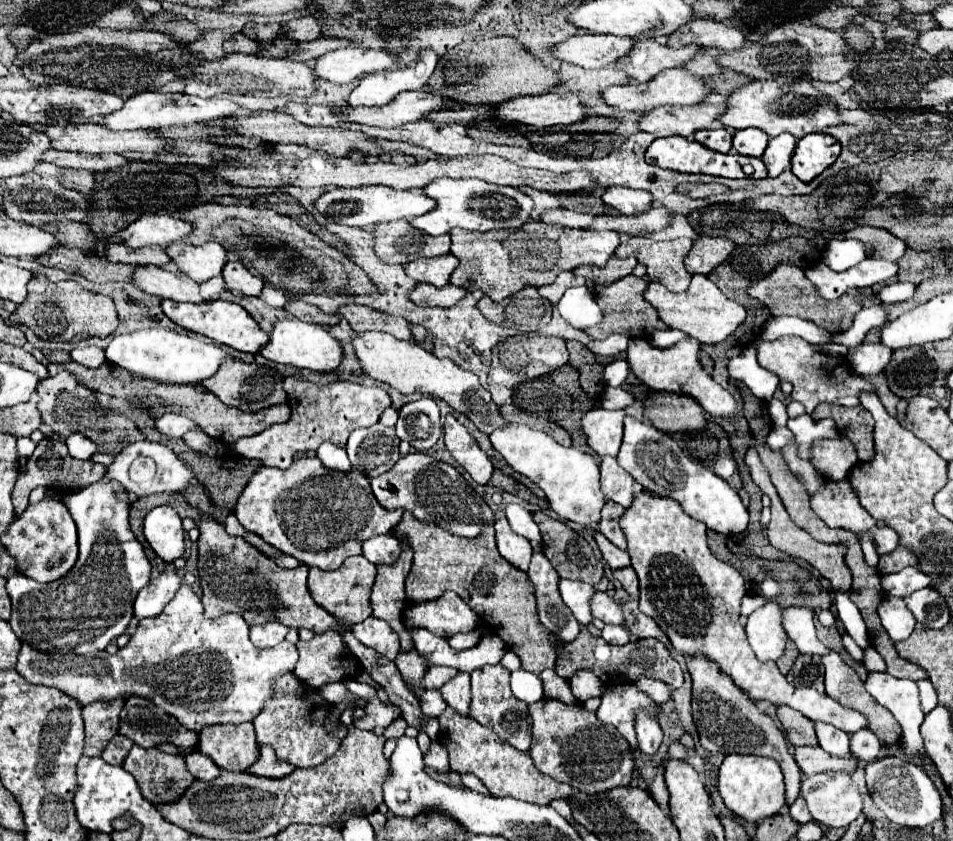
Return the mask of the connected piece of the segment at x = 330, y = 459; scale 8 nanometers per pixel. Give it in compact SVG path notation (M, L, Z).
M324 442L324 444L318 448L316 456L322 460L322 464L324 464L326 468L340 470L340 472L352 470L352 464L350 464L350 460L348 460L346 450L340 448L340 446L336 446L336 444L332 444L332 442Z

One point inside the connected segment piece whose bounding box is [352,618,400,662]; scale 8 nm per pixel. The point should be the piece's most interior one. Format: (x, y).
(374, 633)

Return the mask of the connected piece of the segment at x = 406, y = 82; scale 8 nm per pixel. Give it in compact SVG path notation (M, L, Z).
M420 48L418 60L410 62L408 68L396 68L396 70L382 70L374 74L362 76L360 84L352 90L348 102L356 106L384 106L388 104L396 94L406 90L420 90L426 86L428 78L432 76L436 68L438 56L430 48Z

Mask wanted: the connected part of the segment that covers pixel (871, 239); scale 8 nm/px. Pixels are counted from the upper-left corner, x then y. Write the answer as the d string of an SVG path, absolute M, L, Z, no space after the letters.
M858 226L854 230L850 230L846 234L846 238L856 238L864 244L864 250L866 250L866 256L870 258L882 258L882 260L892 260L896 262L898 258L904 256L904 250L906 250L906 244L892 236L890 232L886 230L880 230L880 228L868 228L868 226Z

